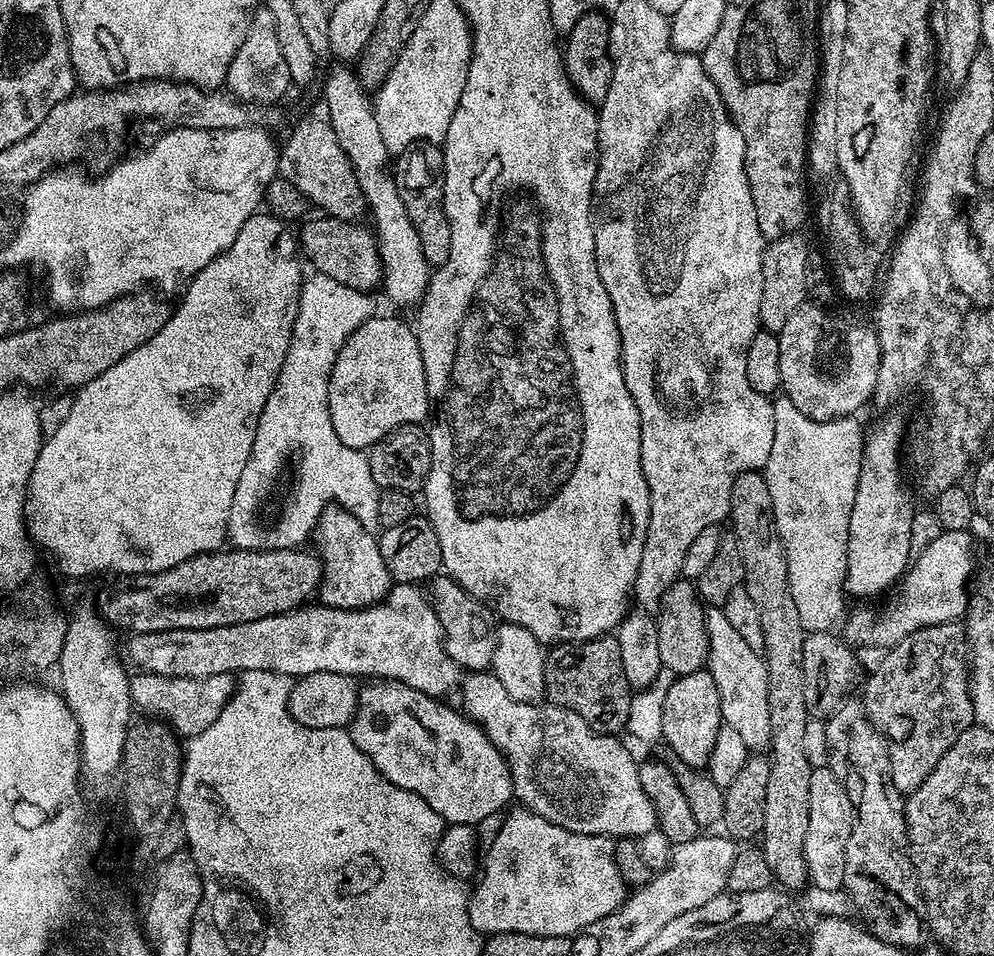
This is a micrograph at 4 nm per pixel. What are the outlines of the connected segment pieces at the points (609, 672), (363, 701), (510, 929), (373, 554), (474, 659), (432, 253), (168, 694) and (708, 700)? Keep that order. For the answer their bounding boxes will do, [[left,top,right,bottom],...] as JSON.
[[545,634,634,733],[350,678,514,826],[468,808,628,936],[314,504,392,609],[431,574,496,670],[400,141,450,266],[129,674,234,738],[662,670,722,769]]

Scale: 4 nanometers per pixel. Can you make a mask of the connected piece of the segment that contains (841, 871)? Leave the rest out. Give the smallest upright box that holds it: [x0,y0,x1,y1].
[803,773,853,891]

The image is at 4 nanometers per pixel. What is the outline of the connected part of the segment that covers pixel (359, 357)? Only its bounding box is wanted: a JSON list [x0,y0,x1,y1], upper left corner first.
[328,316,430,450]

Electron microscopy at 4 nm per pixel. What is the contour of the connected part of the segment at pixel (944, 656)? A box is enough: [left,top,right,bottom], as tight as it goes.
[862,623,973,794]

